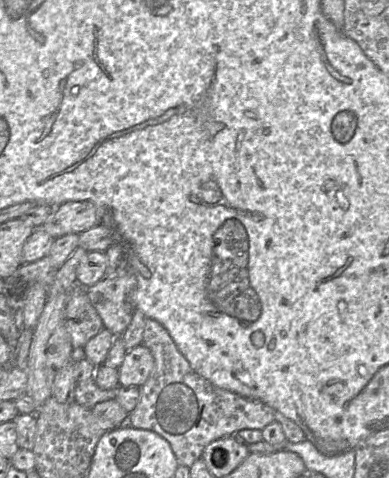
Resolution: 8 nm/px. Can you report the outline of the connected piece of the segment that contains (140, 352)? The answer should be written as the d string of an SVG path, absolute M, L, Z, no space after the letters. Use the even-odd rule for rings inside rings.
M140 344L127 351L124 361L118 368L121 387L140 387L154 369L154 357L145 345Z

